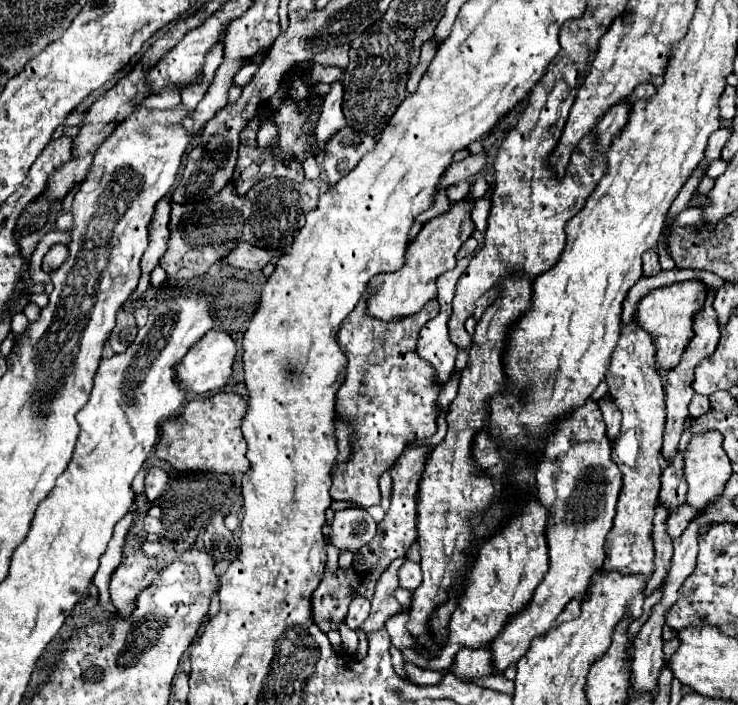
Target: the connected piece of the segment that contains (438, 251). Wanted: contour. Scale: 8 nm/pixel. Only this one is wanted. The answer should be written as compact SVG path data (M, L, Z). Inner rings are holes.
M456 202L448 212L430 220L416 240L406 250L404 266L392 274L378 274L370 280L370 296L368 296L368 316L380 318L382 322L402 320L406 316L414 316L424 308L424 304L438 296L436 278L442 272L448 272L456 264L456 254L466 238L472 236L474 224L470 220L470 202Z

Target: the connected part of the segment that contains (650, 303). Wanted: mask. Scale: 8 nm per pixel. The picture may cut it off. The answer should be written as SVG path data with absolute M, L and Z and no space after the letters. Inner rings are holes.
M676 282L670 286L662 286L646 294L636 308L634 320L638 322L640 328L650 332L652 342L656 346L656 368L658 372L662 370L672 370L678 366L680 356L690 342L690 336L694 336L692 322L694 322L694 312L700 312L706 300L706 288L702 282Z

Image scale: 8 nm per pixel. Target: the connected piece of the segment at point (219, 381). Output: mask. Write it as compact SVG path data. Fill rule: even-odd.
M210 330L180 360L180 364L176 366L176 380L178 380L180 388L186 390L186 392L196 392L196 394L214 392L218 388L222 388L226 384L226 380L230 378L234 356L236 356L234 340L226 332L222 332L222 330Z

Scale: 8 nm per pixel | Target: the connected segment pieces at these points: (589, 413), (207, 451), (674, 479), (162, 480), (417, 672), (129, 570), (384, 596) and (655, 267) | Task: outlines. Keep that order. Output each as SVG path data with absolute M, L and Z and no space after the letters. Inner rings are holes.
M588 400L582 408L560 420L556 432L548 436L546 456L538 466L538 500L550 512L546 522L546 542L550 568L544 580L538 584L532 602L514 616L492 642L494 648L494 674L518 662L530 648L532 640L554 626L556 616L564 606L584 596L592 574L602 566L606 552L604 542L614 522L616 500L622 488L622 476L618 466L610 458L610 440L606 436L606 424L598 402Z
M220 392L208 398L190 400L184 412L162 424L162 434L156 444L156 456L180 472L218 472L240 476L250 468L244 448L240 422L248 410L242 396Z
M676 452L674 460L666 460L662 470L662 488L660 488L660 502L674 510L686 502L686 480L684 480L684 460L682 454Z
M150 468L146 474L146 496L150 502L154 502L166 488L168 474L162 468Z
M406 664L406 672L408 672L408 678L414 682L414 684L420 684L420 686L430 686L430 684L440 684L442 682L442 672L436 672L436 670L424 670L424 668L418 668L418 666L410 666Z
M130 538L122 552L122 564L114 570L110 580L110 598L120 616L130 616L138 594L156 578L158 560L144 556L140 544Z
M398 558L390 564L390 568L380 576L376 584L376 594L372 598L372 610L366 622L360 626L360 630L370 636L372 632L384 628L386 620L394 614L402 612L402 606L394 598L394 590L398 588L398 568L404 564L404 558Z
M650 248L650 252L646 252L644 256L644 276L656 276L660 272L660 264L658 264L658 252L656 248Z

